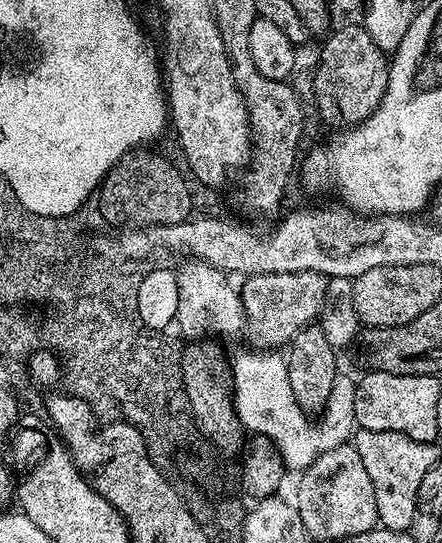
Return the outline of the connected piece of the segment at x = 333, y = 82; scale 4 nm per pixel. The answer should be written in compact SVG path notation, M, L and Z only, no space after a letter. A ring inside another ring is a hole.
M360 23L336 28L324 37L321 61L313 72L313 100L323 123L344 130L362 124L377 109L387 90L390 61Z

